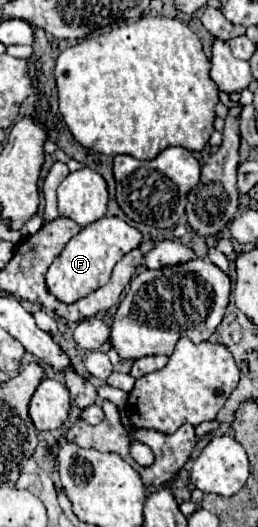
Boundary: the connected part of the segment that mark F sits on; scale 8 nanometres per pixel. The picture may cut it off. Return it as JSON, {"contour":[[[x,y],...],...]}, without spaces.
{"contour":[[[101,217],[89,223],[65,245],[65,249],[51,263],[47,271],[49,291],[65,303],[73,303],[81,299],[83,295],[87,295],[87,291],[95,291],[95,287],[101,287],[103,283],[107,283],[113,265],[125,253],[137,249],[139,243],[141,243],[141,233],[119,217]]]}

